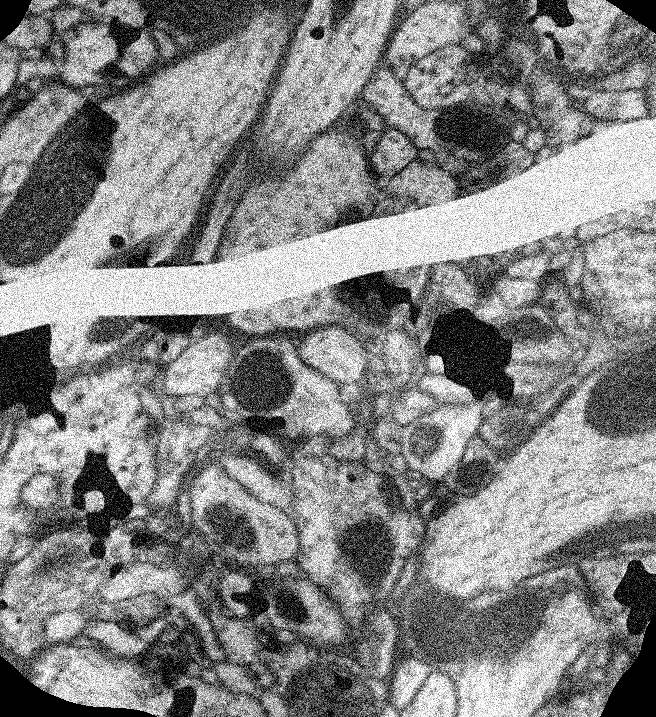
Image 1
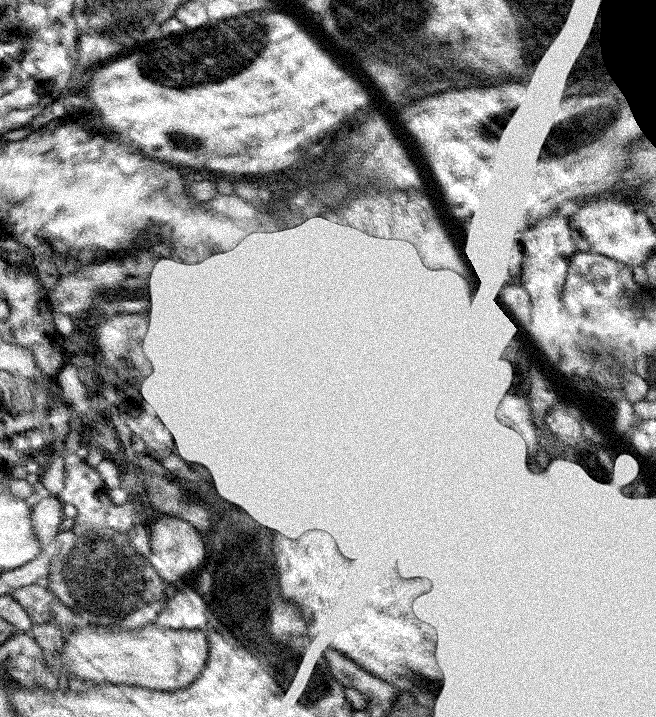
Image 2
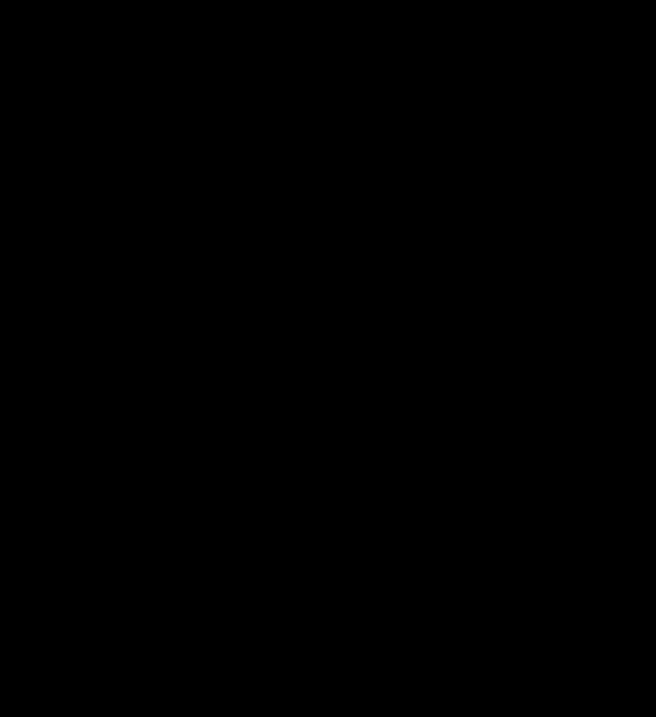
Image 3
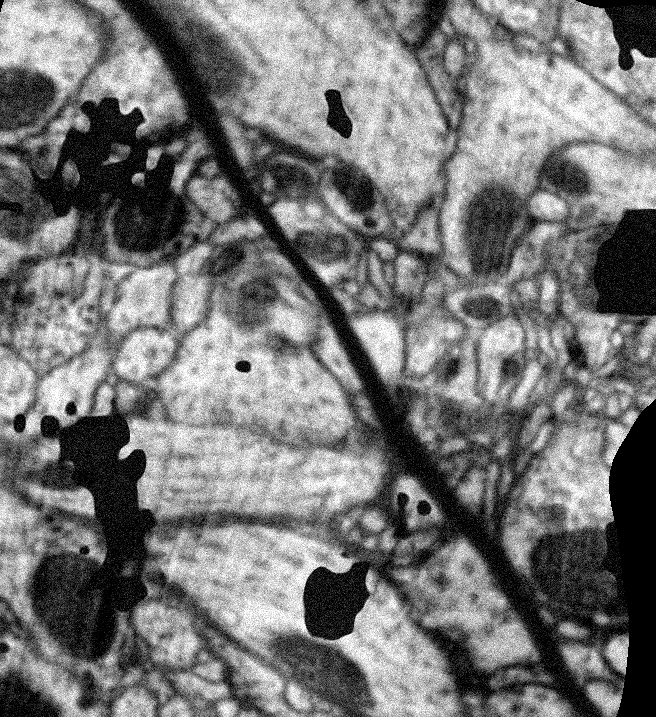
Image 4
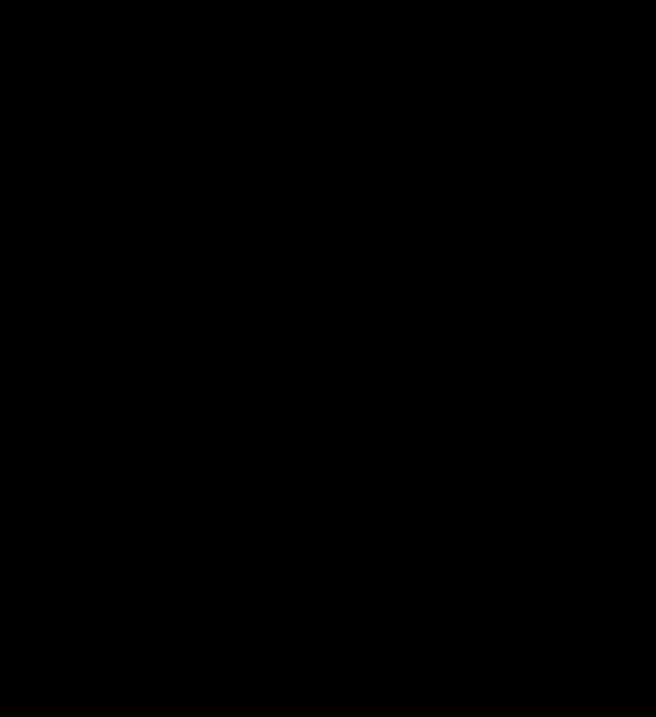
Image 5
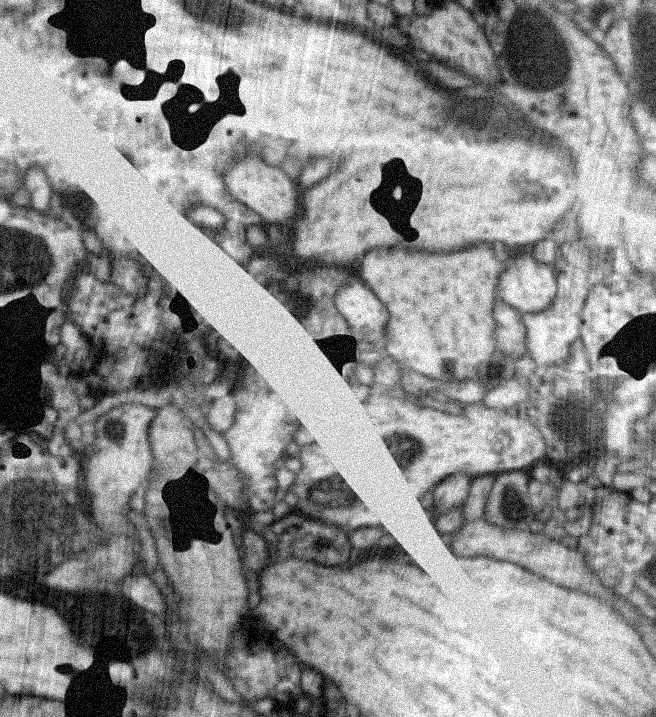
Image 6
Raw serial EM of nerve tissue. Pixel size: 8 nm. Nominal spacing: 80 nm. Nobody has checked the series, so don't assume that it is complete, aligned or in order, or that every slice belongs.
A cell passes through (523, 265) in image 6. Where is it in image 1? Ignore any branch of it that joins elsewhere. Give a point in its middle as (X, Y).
(393, 154)

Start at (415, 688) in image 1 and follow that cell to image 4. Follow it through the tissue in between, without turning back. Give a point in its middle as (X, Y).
(544, 205)

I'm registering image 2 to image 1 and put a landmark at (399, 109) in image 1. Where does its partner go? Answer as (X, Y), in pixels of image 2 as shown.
(546, 279)

